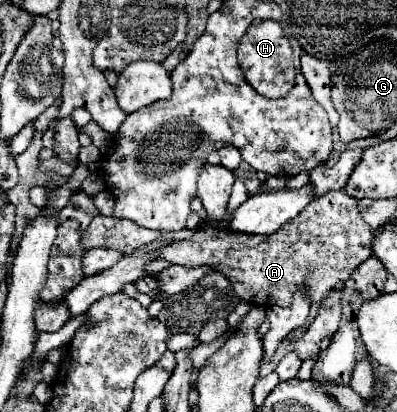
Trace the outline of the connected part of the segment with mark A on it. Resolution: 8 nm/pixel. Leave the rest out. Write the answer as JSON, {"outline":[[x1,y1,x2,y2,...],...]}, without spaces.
{"outline":[[327,191,325,195,313,199,301,215,285,223,281,231,275,231,275,235,233,235,229,227,219,229,215,221,205,221,203,231,197,231,193,239,183,239,177,243,165,243,161,251,157,251,159,259,165,259,169,263,179,263,185,267,197,267,197,265,211,265,215,271,229,277,233,283,235,293,257,307,289,307,293,301,293,295,299,291,301,285,306,285,307,293,313,303,321,303,330,291,335,289,337,283,345,283,355,267,371,257,371,241,373,231,371,227,359,217,357,211,357,199,347,195,345,191]]}

